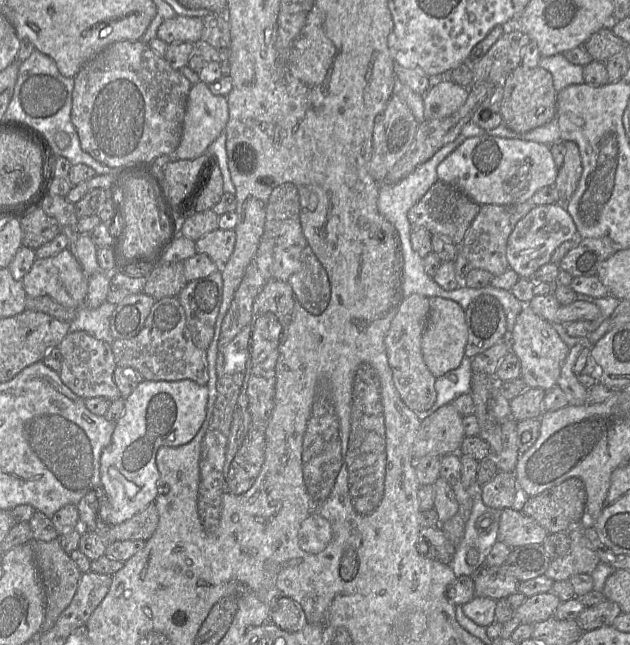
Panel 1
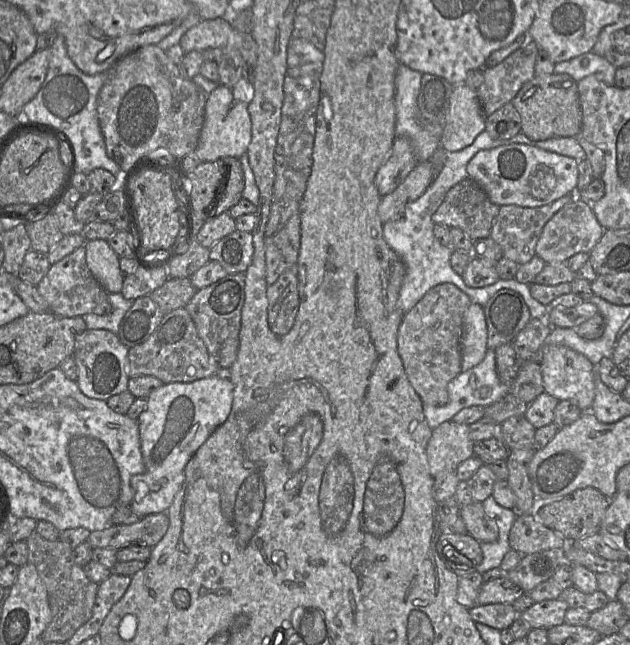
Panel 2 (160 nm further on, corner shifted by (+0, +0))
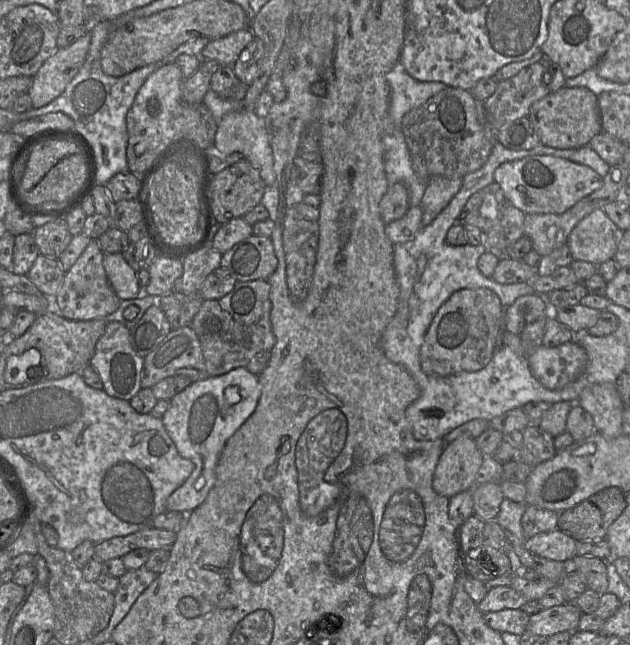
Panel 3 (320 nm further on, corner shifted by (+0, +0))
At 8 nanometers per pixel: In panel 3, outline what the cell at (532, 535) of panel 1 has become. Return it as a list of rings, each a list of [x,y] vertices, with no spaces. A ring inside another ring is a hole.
[[[559,529],[525,539],[524,547],[534,555],[559,562],[571,562],[577,555],[576,540]]]

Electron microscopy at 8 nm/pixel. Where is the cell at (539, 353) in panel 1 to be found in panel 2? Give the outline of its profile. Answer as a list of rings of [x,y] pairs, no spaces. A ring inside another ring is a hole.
[[[561,345],[541,348],[539,361],[544,392],[560,400],[575,403],[582,412],[589,412],[595,397],[595,365],[584,355]]]

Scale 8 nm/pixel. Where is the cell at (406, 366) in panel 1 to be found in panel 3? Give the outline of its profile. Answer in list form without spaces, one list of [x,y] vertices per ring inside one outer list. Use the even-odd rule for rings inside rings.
[[[487,288],[454,292],[438,309],[424,336],[419,352],[422,371],[429,376],[446,377],[484,368],[498,348],[504,309],[497,294]]]

